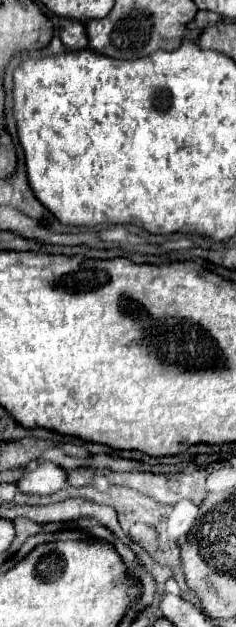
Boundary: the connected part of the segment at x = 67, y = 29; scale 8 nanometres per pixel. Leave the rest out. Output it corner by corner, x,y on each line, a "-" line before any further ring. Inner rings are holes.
62,18
62,22
60,22
60,38
62,38
64,46
70,48
70,50
86,48
86,46
88,46
86,28
84,28
84,24
78,22
78,20

